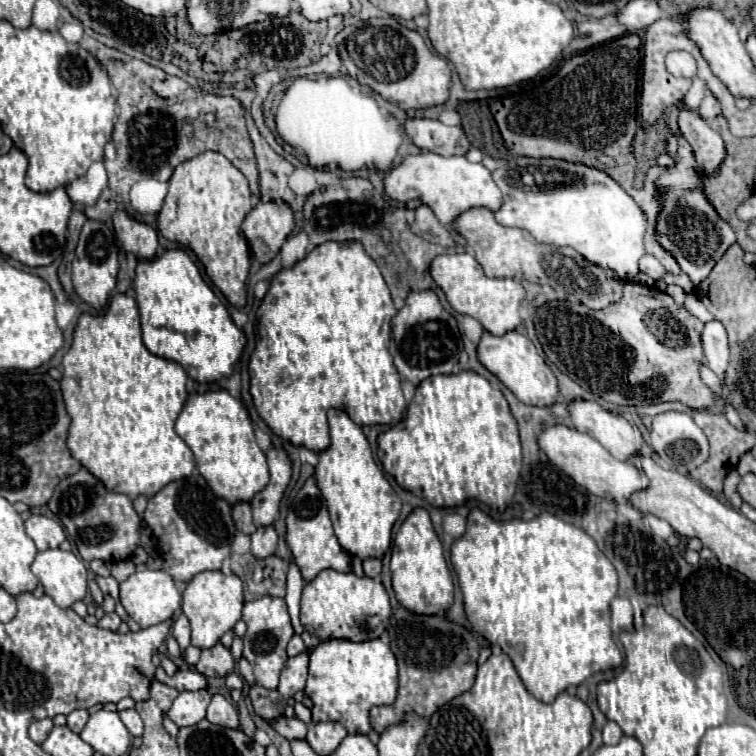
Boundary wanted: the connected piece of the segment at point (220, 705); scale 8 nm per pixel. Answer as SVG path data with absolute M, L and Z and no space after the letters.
M219 694L213 696L213 700L207 708L207 720L211 720L211 724L219 724L223 728L239 728L239 718L237 718L235 706Z

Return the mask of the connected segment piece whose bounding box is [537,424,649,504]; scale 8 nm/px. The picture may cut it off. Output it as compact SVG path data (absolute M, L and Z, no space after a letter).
M555 424L555 426L545 428L537 436L537 444L539 444L539 450L545 452L545 456L551 460L551 464L555 464L561 472L567 472L567 476L571 476L579 486L587 488L589 492L593 492L595 496L601 496L605 500L627 504L629 496L635 490L647 488L647 484L649 484L647 476L643 472L639 472L633 464L613 458L595 438L581 434L569 426Z

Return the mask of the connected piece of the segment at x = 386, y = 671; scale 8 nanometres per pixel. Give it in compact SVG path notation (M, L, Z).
M349 640L321 642L309 656L305 694L313 700L313 724L339 722L349 734L363 732L367 736L371 730L369 710L373 706L393 704L397 698L397 660L381 640L361 644Z

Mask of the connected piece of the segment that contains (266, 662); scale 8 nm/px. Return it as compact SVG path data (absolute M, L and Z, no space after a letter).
M263 596L253 602L247 602L243 608L243 620L247 624L247 634L243 636L243 656L253 666L257 684L263 688L277 688L279 672L287 662L287 642L293 638L293 626L287 612L287 604L283 598Z

